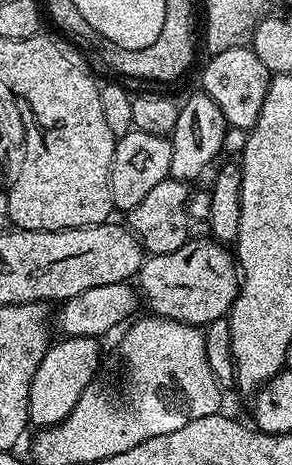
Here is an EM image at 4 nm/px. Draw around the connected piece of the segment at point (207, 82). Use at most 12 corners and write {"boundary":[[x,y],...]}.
{"boundary":[[250,46],[221,50],[201,91],[251,129],[272,72]]}

